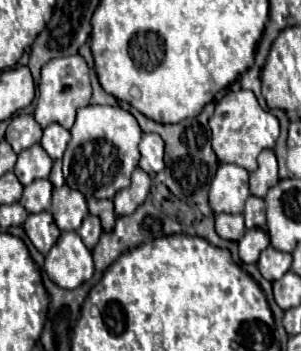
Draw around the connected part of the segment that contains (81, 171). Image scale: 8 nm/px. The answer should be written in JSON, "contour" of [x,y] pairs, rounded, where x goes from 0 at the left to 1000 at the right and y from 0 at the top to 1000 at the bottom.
{"contour":[[[289,299],[256,316],[249,356],[236,362],[236,402],[223,413],[223,430],[209,442],[209,504],[229,533],[249,533],[282,561],[322,561],[322,567],[375,567],[382,550],[409,533],[429,533],[429,510],[442,481],[462,464],[462,396],[475,390],[475,373],[462,368],[449,333],[429,316],[409,316],[402,305],[362,305],[362,299]]]}

